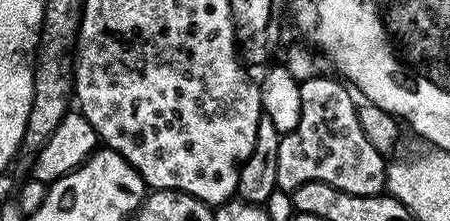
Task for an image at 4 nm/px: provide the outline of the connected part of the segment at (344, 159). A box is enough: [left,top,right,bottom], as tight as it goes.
[277,76,388,198]

